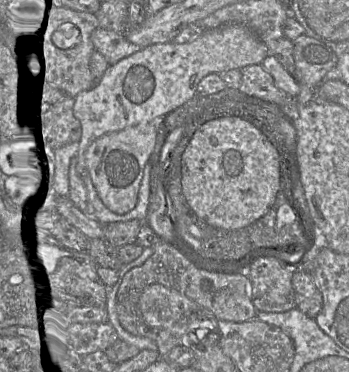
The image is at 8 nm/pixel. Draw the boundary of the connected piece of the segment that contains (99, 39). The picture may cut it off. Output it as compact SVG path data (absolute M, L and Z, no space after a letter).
M97 27L92 32L91 41L94 48L105 57L110 65L145 48L127 40L124 33L101 27Z

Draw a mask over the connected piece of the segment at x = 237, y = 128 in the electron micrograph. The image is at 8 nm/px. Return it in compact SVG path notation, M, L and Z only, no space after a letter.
M224 117L202 125L182 157L182 187L188 205L211 226L246 227L272 206L279 188L279 154L253 124L238 117Z

